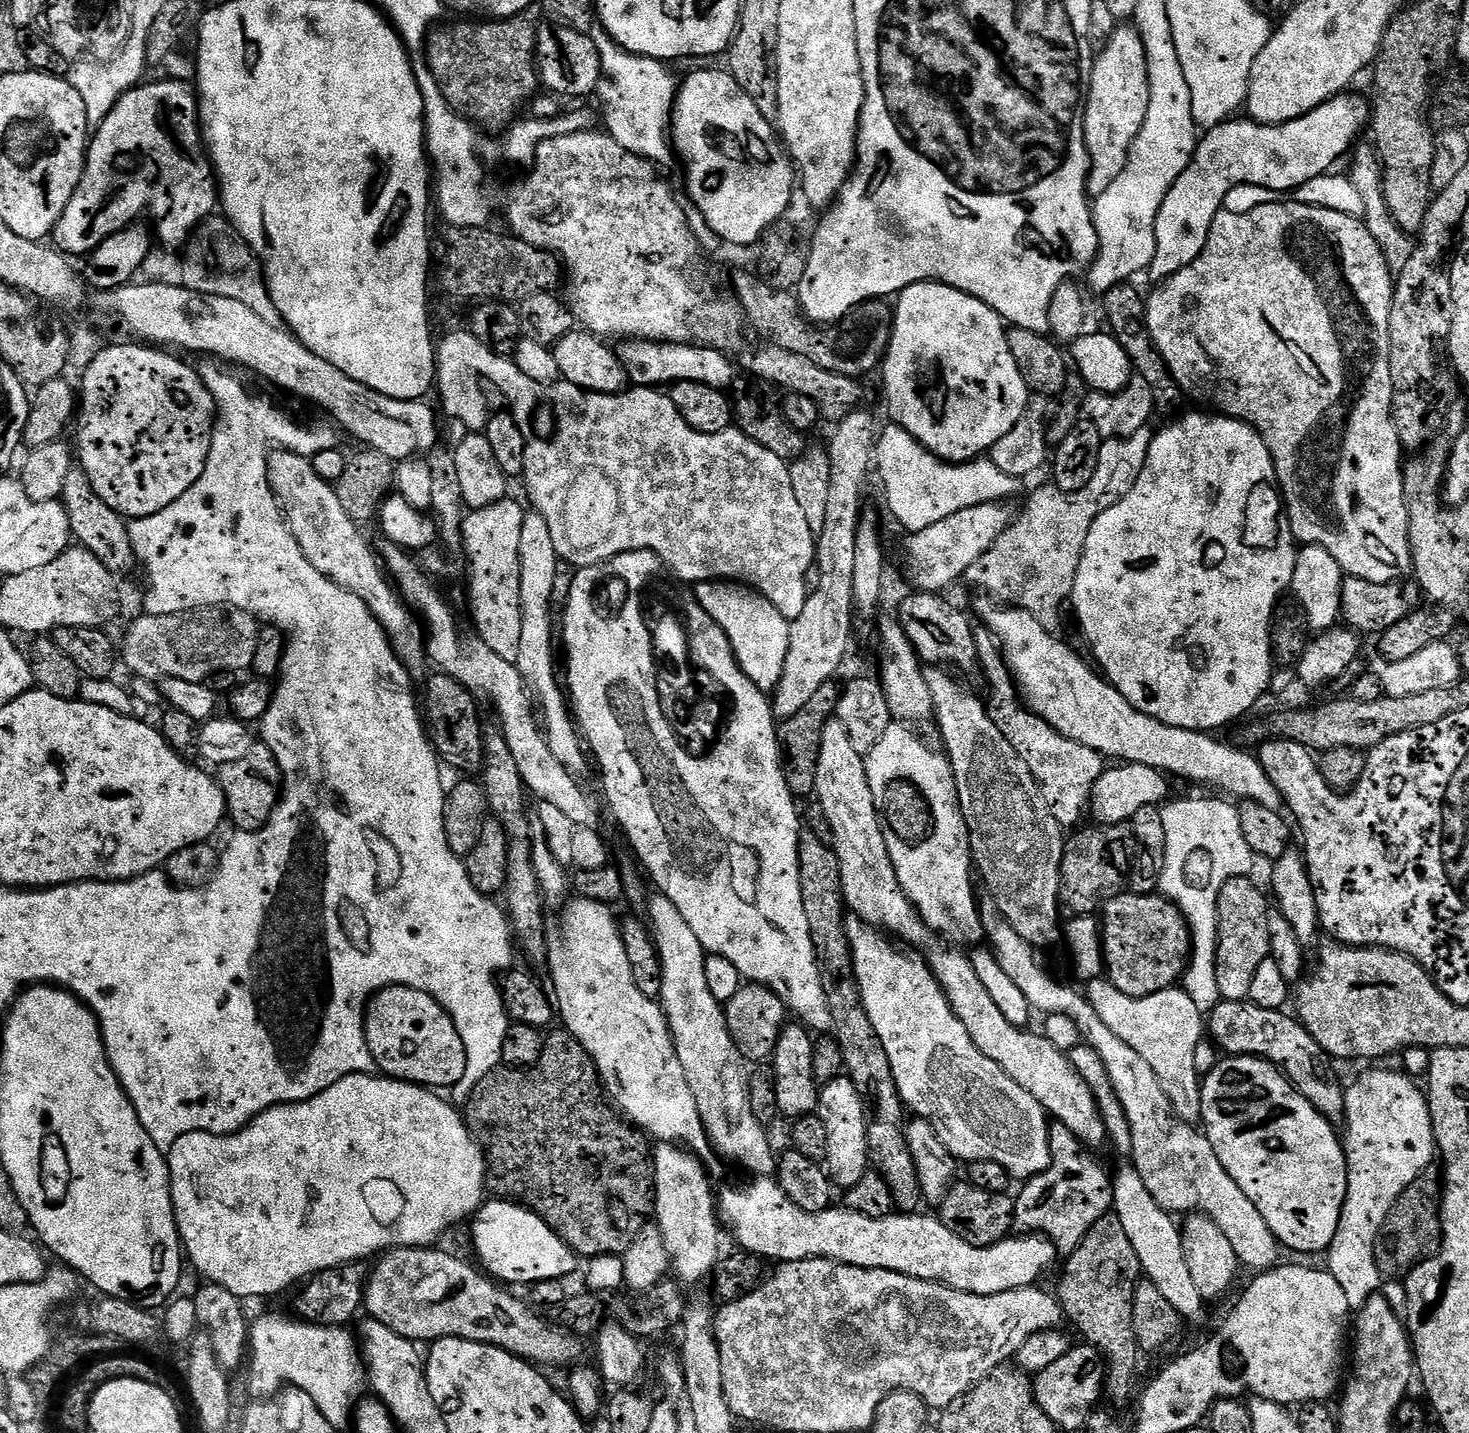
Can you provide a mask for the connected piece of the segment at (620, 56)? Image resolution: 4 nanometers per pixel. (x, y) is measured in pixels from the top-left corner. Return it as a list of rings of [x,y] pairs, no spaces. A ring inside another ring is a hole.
[[[599,22],[592,27],[590,35],[600,59],[601,78],[596,87],[595,95],[600,96],[600,104],[604,107],[605,125],[603,124],[603,127],[608,135],[614,138],[614,142],[618,142],[618,146],[626,146],[626,150],[630,150],[630,154],[638,154],[644,160],[649,160],[658,169],[663,180],[668,182],[672,193],[677,198],[683,197],[686,192],[686,176],[678,163],[678,156],[670,139],[672,106],[676,102],[678,80],[675,80],[664,69],[667,67],[661,61],[652,60],[649,56],[633,56],[631,52],[626,52],[617,46],[615,40],[608,35],[608,31]]]

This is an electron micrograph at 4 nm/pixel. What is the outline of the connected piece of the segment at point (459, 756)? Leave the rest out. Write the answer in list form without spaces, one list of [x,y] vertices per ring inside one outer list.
[[[435,674],[428,680],[422,696],[422,712],[426,717],[426,732],[439,759],[445,765],[457,768],[462,774],[479,773],[484,766],[484,734],[480,712],[476,709],[477,697],[462,686],[453,676]]]

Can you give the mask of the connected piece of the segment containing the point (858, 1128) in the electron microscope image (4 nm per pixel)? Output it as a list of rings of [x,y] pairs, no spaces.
[[[841,1074],[823,1084],[818,1115],[826,1128],[826,1165],[829,1180],[837,1189],[847,1190],[870,1170],[868,1162],[868,1116],[866,1100],[860,1097],[861,1085],[851,1075]]]

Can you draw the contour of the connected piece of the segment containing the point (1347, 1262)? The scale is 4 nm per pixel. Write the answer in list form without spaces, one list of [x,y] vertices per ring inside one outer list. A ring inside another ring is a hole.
[[[1380,1066],[1373,1072],[1364,1072],[1351,1085],[1347,1085],[1344,1094],[1344,1124],[1342,1143],[1344,1157],[1347,1158],[1347,1194],[1343,1210],[1339,1216],[1338,1228],[1335,1230],[1334,1241],[1326,1253],[1326,1270],[1336,1278],[1339,1286],[1346,1292],[1348,1305],[1358,1310],[1369,1297],[1377,1295],[1383,1288],[1383,1272],[1377,1266],[1376,1242],[1385,1219],[1389,1216],[1394,1202],[1401,1196],[1402,1190],[1418,1174],[1433,1167],[1432,1152],[1437,1151],[1436,1135],[1432,1132],[1432,1114],[1428,1109],[1427,1095],[1422,1091],[1413,1077],[1403,1071],[1383,1072]]]

